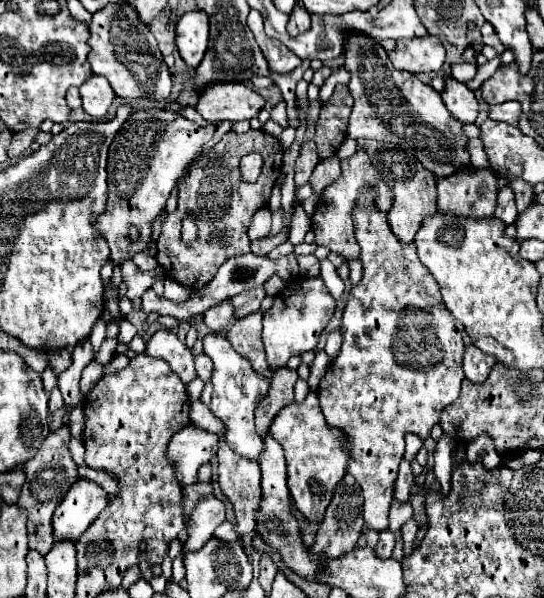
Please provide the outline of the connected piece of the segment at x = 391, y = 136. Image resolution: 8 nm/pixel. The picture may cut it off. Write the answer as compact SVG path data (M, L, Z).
M362 34L350 38L350 46L344 50L344 66L350 70L350 92L354 96L354 108L350 114L348 136L374 138L400 146L408 154L416 156L426 170L436 178L446 178L472 168L470 154L466 152L468 136L462 132L462 124L452 118L448 108L442 102L440 92L432 86L422 84L414 74L400 72L390 66L386 50Z

